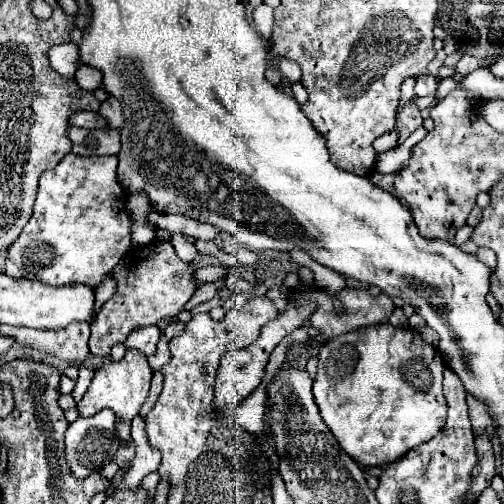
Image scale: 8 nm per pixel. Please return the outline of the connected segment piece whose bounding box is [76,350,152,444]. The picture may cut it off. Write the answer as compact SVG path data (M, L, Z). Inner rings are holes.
M128 350L120 362L106 360L104 366L100 370L96 370L88 392L78 402L76 408L78 408L80 416L94 416L104 408L110 408L116 414L116 430L114 432L116 432L120 444L128 444L130 442L130 422L134 416L138 416L138 412L148 396L150 378L152 378L152 370L148 366L146 356L136 350Z

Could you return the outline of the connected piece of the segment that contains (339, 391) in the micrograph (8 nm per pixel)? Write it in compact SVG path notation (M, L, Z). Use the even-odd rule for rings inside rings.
M388 324L360 328L328 340L320 348L318 358L320 360L312 384L312 394L320 416L338 440L340 448L344 448L352 460L360 462L362 468L392 464L392 460L398 460L410 448L416 448L424 440L434 438L444 426L448 410L446 398L442 394L444 360L434 346L420 338L418 332L392 328Z

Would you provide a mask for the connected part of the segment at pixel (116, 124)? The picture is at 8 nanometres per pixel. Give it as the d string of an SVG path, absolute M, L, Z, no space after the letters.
M108 98L102 102L100 106L100 112L98 112L102 118L106 118L108 122L108 128L120 128L122 122L124 122L124 116L122 116L122 108L120 108L120 102L116 98Z

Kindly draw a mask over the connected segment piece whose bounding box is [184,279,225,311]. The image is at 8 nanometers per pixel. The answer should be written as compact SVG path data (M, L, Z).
M225 279L216 282L204 283L200 285L193 297L186 303L184 310L191 311L200 303L206 302L214 298L224 286Z

